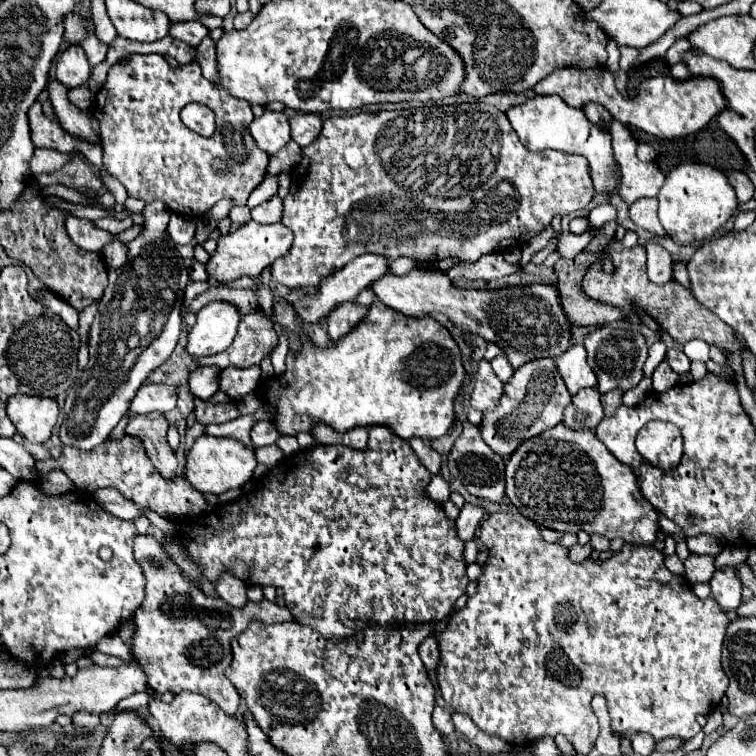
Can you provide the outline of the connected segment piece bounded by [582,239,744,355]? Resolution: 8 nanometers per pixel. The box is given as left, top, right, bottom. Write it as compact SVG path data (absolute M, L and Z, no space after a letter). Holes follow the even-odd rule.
M612 239L608 243L608 247L600 253L600 261L592 263L590 269L586 271L584 281L582 281L582 289L590 299L618 307L624 313L626 323L640 325L642 323L640 311L642 311L644 315L654 319L658 323L658 327L662 331L666 331L672 337L672 341L678 345L686 345L692 339L702 339L708 345L718 347L724 355L730 355L730 353L742 355L744 343L738 339L738 335L722 321L716 321L714 313L708 313L708 309L702 309L702 305L698 305L696 299L692 297L690 289L682 287L674 279L670 279L664 285L656 285L648 279L648 275L646 275L646 249L642 245L626 249L622 245L622 241ZM606 257L612 259L612 265L614 265L612 273L606 273L602 269L602 261Z

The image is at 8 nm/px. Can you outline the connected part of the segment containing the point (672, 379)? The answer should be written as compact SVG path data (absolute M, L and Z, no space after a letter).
M663 360L655 369L652 375L652 383L655 391L664 392L674 387L680 381L680 377L669 367L666 360Z

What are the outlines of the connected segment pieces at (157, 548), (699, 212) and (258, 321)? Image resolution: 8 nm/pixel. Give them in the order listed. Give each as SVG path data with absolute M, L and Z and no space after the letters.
M136 535L134 557L148 581L146 599L134 613L134 653L144 669L148 669L150 689L154 693L200 693L212 699L224 713L234 715L238 711L240 695L224 675L224 669L232 661L230 641L244 633L250 621L276 625L292 621L292 613L266 599L260 605L248 601L244 609L234 609L222 599L212 599L200 589L192 589L192 585L184 583L180 573L176 573L176 565L164 557L160 541L150 535Z
M686 163L672 169L658 193L658 199L660 223L666 233L680 245L712 237L736 213L738 207L736 193L732 187L728 187L724 173L700 163Z
M248 313L240 321L238 335L234 337L234 343L212 357L200 357L196 359L198 367L220 367L226 369L230 365L234 367L250 367L258 365L260 359L272 351L272 347L278 343L278 335L272 323L268 323L264 317L256 313Z

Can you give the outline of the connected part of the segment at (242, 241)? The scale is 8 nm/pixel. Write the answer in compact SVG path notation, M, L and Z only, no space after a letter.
M248 221L246 225L242 225L234 233L222 235L218 239L218 247L210 255L210 261L206 263L208 279L216 279L220 283L228 283L228 281L234 281L238 277L244 277L244 275L258 277L260 271L266 265L272 265L274 259L282 257L290 249L290 245L292 245L292 231L284 229L284 225L280 225L280 223L260 225L256 221Z

